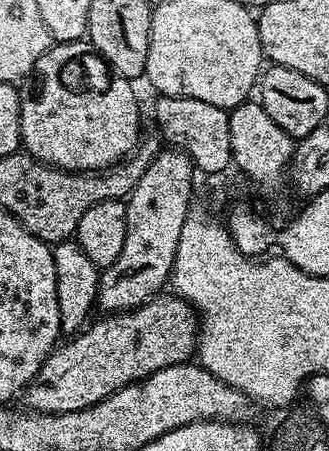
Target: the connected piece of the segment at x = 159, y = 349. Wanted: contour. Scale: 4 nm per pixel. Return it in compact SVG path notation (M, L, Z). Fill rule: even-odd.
M173 293L159 294L149 299L142 307L131 311L106 313L98 318L102 319L95 318L89 326L77 332L67 347L55 346L44 365L40 365L36 377L27 385L24 392L25 406L29 410L38 411L42 415L59 415L88 409L130 383L136 383L160 369L168 369L168 365L187 362L195 354L198 346L200 316L185 299L179 299Z

